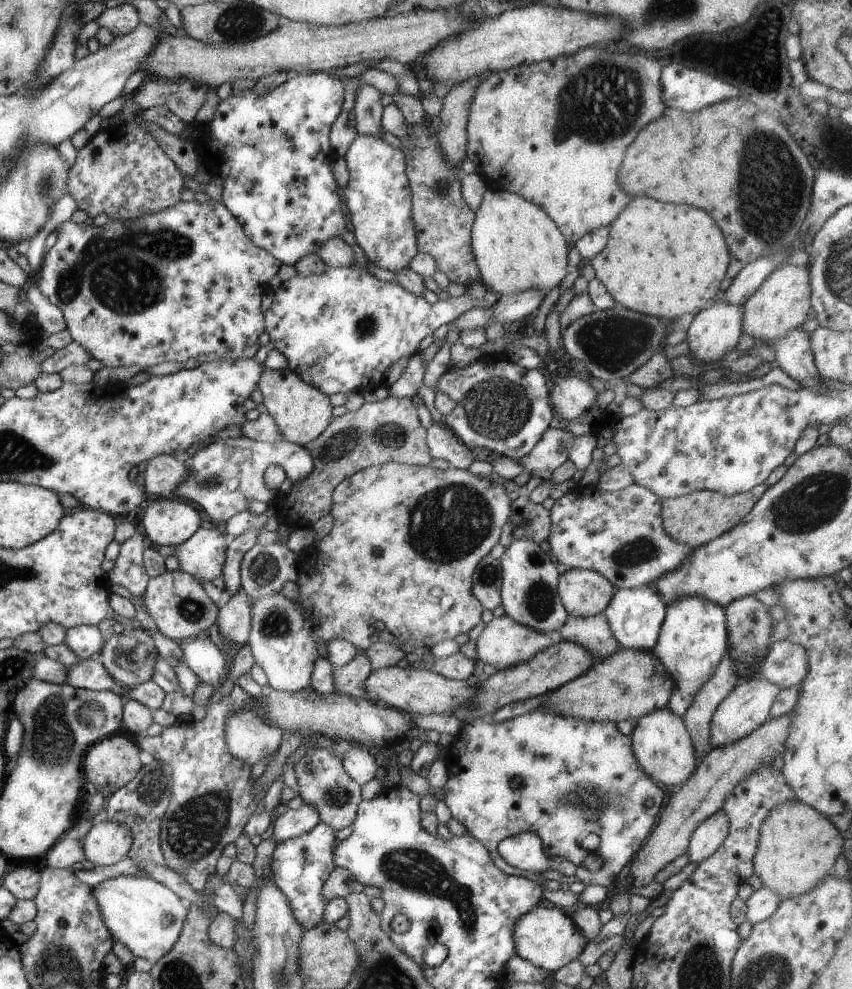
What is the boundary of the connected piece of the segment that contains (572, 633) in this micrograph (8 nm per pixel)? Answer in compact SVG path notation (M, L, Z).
M603 612L591 617L569 615L560 632L564 641L579 644L596 654L597 661L613 655L622 648Z

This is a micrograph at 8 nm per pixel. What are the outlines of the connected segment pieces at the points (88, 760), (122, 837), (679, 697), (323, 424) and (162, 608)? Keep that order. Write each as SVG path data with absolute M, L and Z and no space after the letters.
M122 734L100 739L83 758L85 782L94 784L100 794L115 793L142 768L140 751L136 742Z
M102 818L86 833L83 849L90 866L115 865L126 856L132 843L133 834L127 824Z
M684 597L668 604L658 642L653 648L664 668L673 677L675 688L667 707L682 717L705 682L716 672L719 662L727 652L727 616L725 607L700 598Z
M268 369L262 373L257 382L263 394L263 404L277 424L285 441L306 446L307 442L320 436L333 419L333 404L327 394L315 386L304 382L296 372L287 369Z
M180 569L166 571L161 575L149 577L145 594L141 596L147 613L154 619L157 629L168 638L183 642L200 636L214 628L219 608L204 591L200 581Z

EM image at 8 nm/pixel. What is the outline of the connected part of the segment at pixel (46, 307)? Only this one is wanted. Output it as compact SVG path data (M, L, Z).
M26 284L22 286L26 289L26 298L32 304L32 312L35 315L36 324L41 331L54 334L67 328L67 322L62 310L54 306L37 286Z

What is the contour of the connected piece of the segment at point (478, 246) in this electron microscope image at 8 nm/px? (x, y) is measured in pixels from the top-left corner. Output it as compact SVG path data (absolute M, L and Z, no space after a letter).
M487 188L480 208L475 212L475 223L471 232L473 253L481 272L481 282L498 296L508 296L528 289L542 291L544 296L559 286L568 274L569 243L558 226L542 208L528 202L522 195L507 190Z

